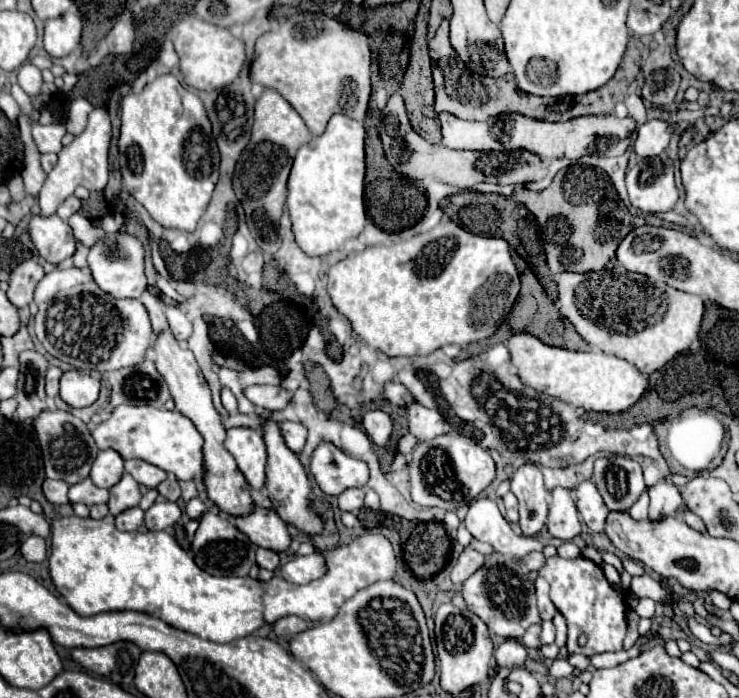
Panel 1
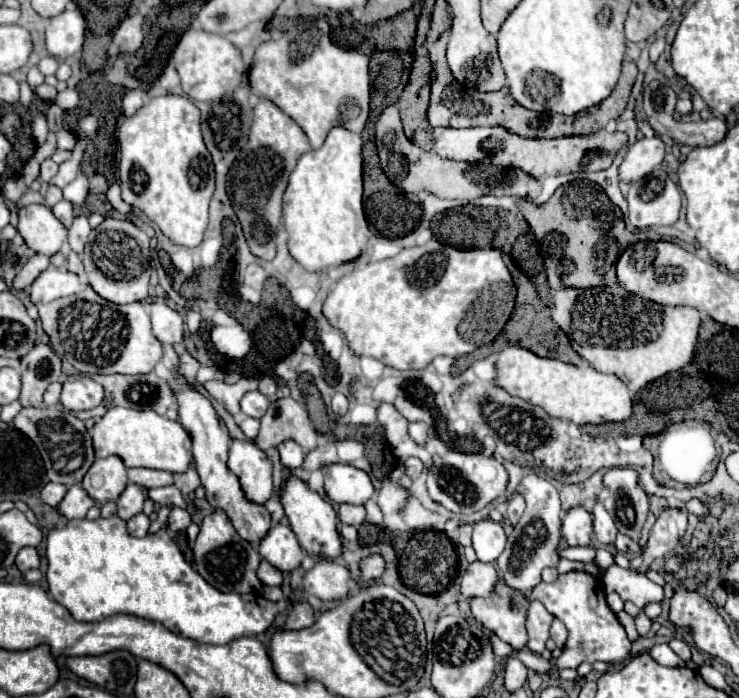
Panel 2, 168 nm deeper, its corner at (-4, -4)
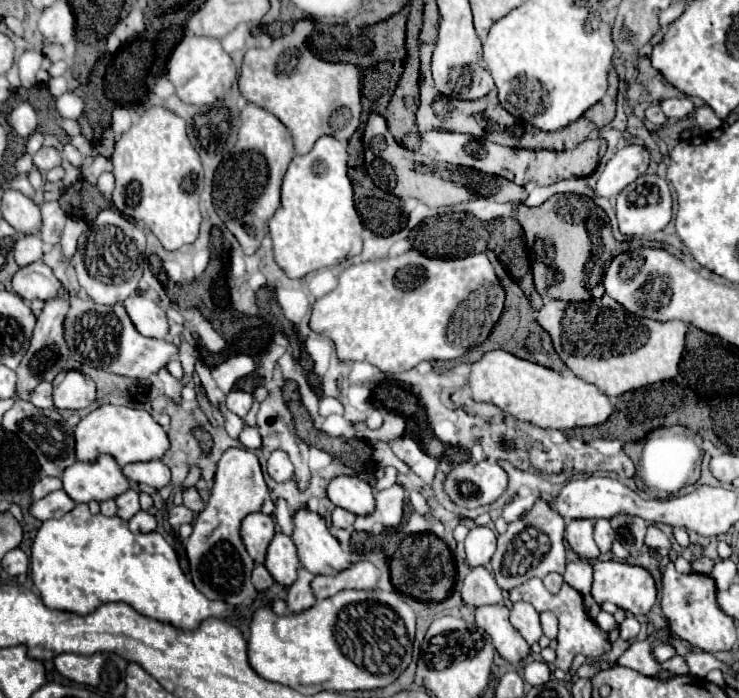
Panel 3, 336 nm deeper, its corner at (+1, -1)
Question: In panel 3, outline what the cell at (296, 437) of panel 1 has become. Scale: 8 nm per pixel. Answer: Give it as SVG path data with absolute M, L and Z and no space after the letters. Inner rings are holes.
M277 450L277 452L271 452L271 456L267 460L267 472L273 480L285 482L293 476L293 464L291 464L289 456L285 456L285 452Z

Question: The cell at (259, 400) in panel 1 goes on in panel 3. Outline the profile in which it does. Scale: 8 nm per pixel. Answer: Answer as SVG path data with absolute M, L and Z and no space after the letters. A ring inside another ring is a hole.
M233 390L233 392L227 394L227 406L229 406L229 410L239 414L239 416L245 416L249 412L251 404L253 404L253 396L243 392L243 390Z

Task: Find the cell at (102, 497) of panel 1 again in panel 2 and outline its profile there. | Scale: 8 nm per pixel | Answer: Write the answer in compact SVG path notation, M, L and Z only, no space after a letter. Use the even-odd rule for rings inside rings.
M72 485L68 489L68 493L64 495L62 503L58 505L58 511L66 517L66 519L82 519L86 517L86 511L94 505L94 501L86 495L86 491L82 491L80 485Z

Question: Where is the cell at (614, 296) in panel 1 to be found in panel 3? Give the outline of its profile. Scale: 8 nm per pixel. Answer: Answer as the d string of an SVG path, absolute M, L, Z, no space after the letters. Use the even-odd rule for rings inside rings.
M607 294L599 300L581 304L553 298L545 298L543 302L543 308L537 312L537 322L551 334L561 360L579 378L595 384L607 396L621 396L629 390L677 376L685 350L685 322L637 318Z

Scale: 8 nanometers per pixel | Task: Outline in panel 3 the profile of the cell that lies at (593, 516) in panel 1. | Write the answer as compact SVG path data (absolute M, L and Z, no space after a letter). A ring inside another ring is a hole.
M595 520L595 542L603 554L611 550L613 540L615 540L615 536L613 536L613 528L611 528L609 520Z

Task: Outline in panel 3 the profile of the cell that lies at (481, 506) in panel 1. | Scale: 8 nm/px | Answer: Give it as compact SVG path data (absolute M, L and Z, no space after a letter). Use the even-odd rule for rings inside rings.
M475 526L465 538L465 552L469 566L487 566L495 552L497 534L489 526Z

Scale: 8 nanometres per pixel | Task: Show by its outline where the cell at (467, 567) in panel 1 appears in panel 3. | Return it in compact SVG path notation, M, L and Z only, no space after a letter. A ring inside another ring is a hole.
M485 566L471 568L471 572L463 580L461 596L467 606L483 606L483 604L503 602L503 590L497 586L495 576Z

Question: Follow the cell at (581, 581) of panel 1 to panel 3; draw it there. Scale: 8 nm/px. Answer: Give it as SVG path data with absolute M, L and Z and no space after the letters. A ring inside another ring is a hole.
M533 578L533 580L527 580L525 584L513 588L509 592L509 598L513 602L519 602L519 600L525 600L529 604L535 606L535 610L551 610L557 618L559 618L559 636L557 636L557 658L555 658L555 668L561 668L561 670L569 670L571 664L573 664L573 658L577 654L585 654L589 658L599 658L603 654L607 654L611 650L611 642L609 642L609 632L603 632L599 628L599 624L587 614L587 608L585 608L585 602L583 602L583 594L577 592L573 586L569 586L567 582L561 586L561 590L557 594L551 594L543 582L539 578Z

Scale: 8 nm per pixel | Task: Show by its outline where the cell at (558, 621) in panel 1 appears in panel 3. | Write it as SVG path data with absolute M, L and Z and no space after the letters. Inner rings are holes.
M541 612L541 626L543 626L543 634L549 640L557 638L557 618L553 616L553 612Z

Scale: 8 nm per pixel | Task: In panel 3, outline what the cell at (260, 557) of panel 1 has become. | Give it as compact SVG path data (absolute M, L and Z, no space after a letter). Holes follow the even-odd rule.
M255 564L255 570L253 570L253 584L259 592L263 590L269 590L273 586L273 576L267 572L267 568L263 564Z

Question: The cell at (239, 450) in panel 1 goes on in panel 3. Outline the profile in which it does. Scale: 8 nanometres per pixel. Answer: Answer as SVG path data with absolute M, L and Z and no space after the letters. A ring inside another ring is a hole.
M247 448L225 450L217 464L215 486L211 490L207 508L197 514L193 534L189 536L185 546L193 584L209 600L225 600L237 608L245 608L255 600L257 590L251 584L251 570L255 562L241 542L239 524L249 512L261 510L261 504L267 494L269 488L265 484L257 454Z

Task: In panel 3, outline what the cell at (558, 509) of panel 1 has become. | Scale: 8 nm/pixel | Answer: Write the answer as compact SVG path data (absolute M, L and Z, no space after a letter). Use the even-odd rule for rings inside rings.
M569 520L565 526L565 538L569 546L581 556L589 560L599 558L599 548L593 540L593 522L591 520Z

